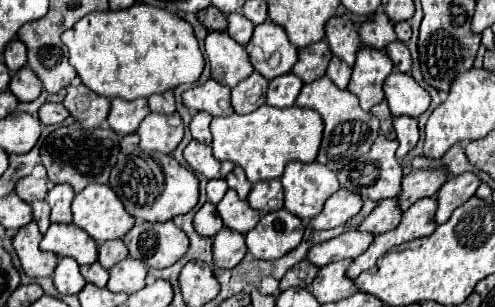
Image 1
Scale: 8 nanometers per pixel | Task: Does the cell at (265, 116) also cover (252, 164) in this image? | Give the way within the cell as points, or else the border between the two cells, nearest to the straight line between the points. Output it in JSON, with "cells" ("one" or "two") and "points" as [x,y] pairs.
{"cells":"one","points":[[250,149]]}

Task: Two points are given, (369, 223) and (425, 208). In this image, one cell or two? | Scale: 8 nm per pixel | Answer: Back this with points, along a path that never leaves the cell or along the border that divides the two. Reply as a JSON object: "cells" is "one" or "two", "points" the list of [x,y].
{"cells":"two","points":[[375,236],[379,235],[380,233],[387,233],[388,231],[394,230],[400,224],[400,221],[402,221],[402,217],[405,212]]}

